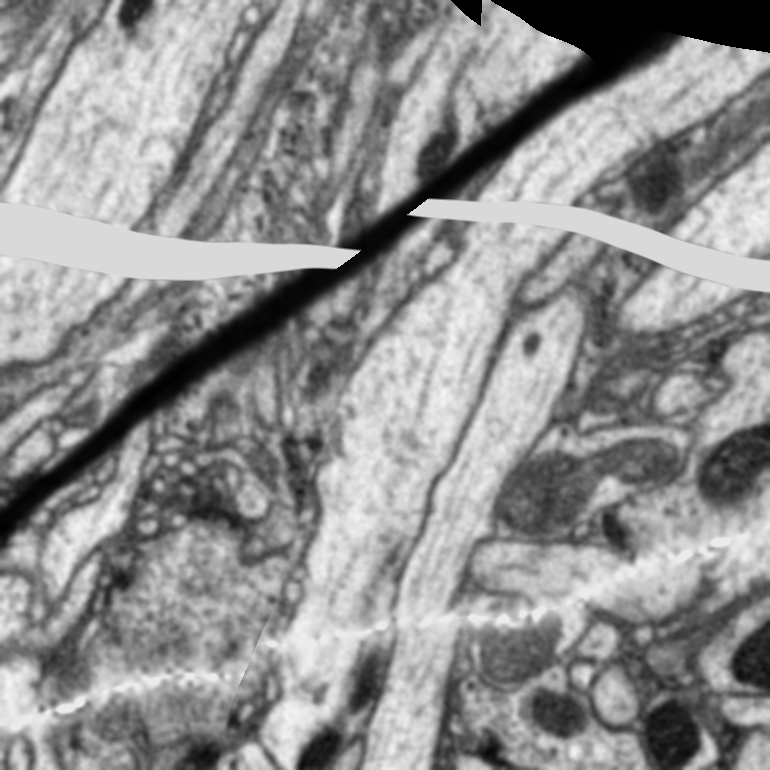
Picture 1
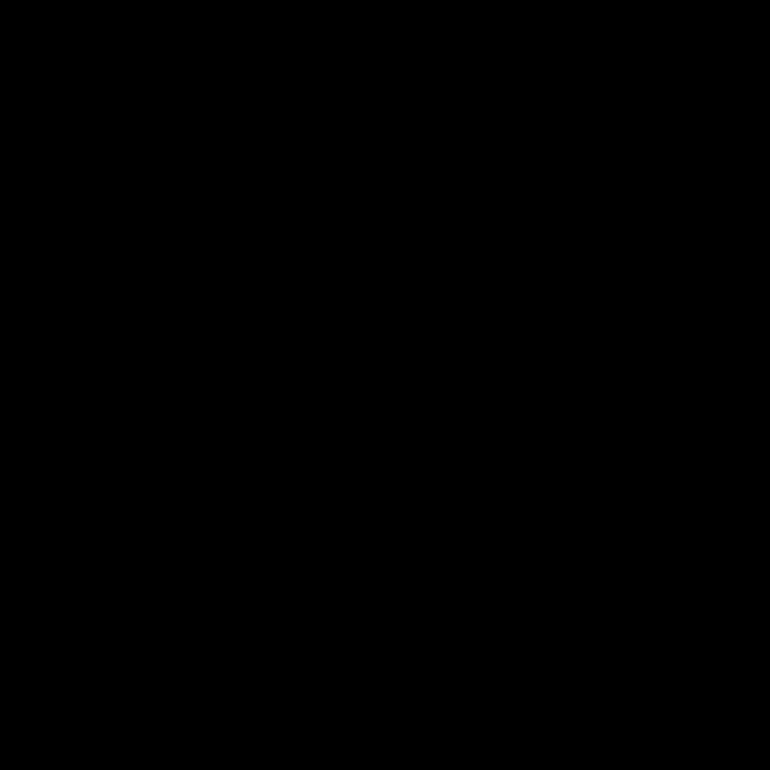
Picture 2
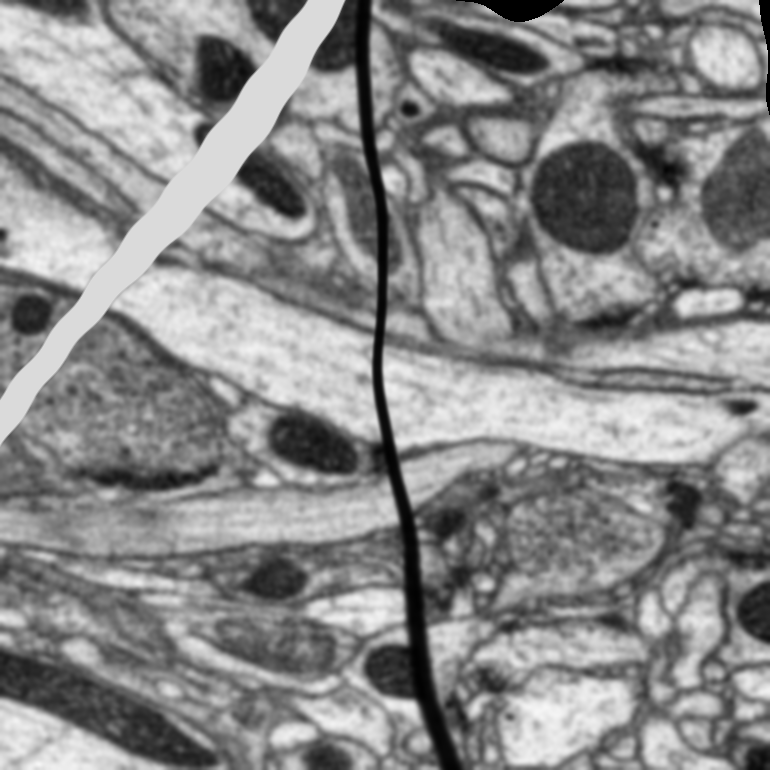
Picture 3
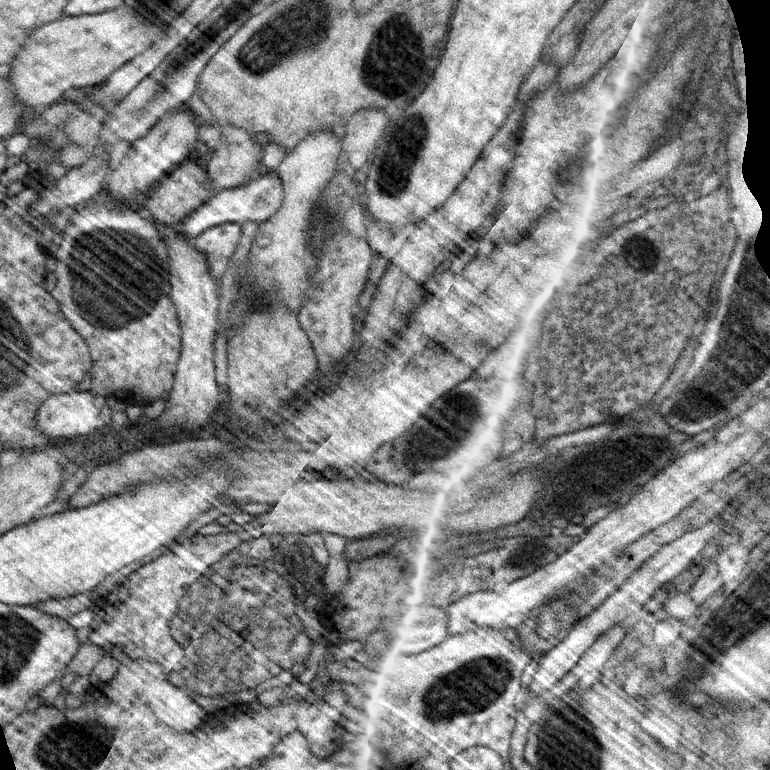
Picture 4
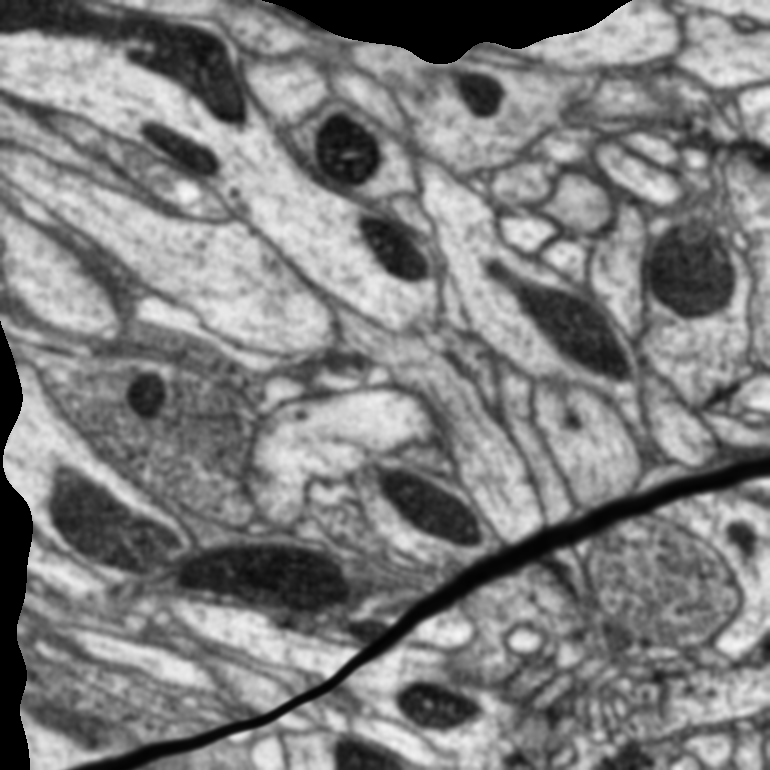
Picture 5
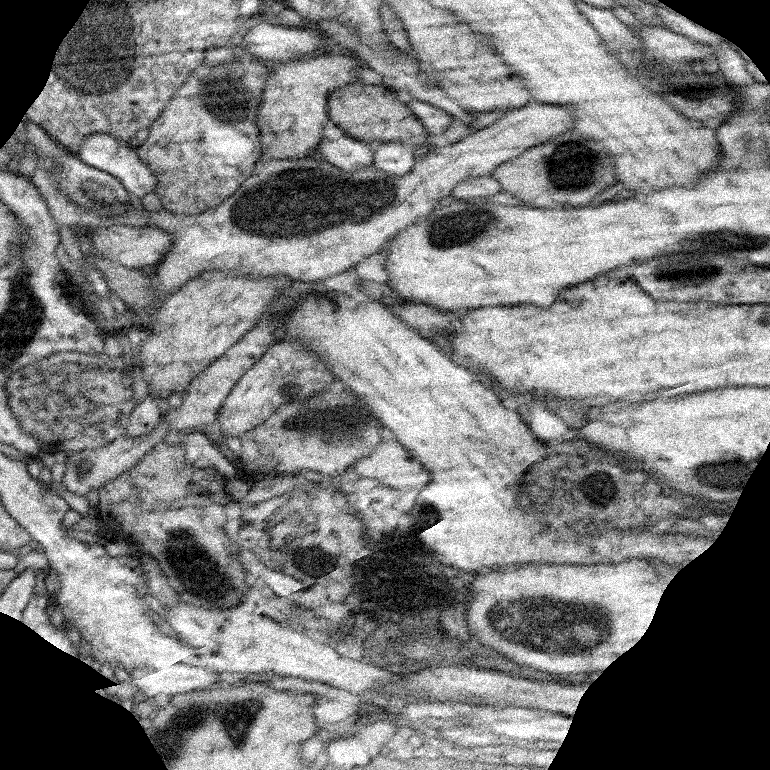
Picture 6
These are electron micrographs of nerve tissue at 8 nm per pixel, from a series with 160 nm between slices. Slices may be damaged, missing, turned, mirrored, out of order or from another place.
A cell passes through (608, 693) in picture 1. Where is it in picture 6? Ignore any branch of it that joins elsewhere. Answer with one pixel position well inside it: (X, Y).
(372, 114)

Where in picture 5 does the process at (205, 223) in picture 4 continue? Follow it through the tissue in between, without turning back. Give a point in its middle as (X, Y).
(526, 234)

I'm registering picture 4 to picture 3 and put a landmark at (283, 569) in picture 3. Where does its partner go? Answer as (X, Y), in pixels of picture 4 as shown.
(530, 542)

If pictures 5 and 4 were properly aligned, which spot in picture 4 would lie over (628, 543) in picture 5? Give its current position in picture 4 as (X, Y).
(249, 589)

